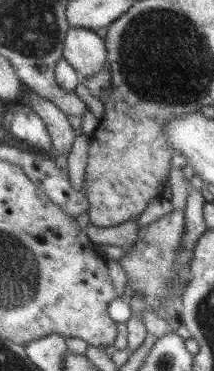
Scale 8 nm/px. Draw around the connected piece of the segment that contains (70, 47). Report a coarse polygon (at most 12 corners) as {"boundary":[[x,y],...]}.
{"boundary":[[70,27],[62,58],[82,79],[108,63],[106,41]]}

